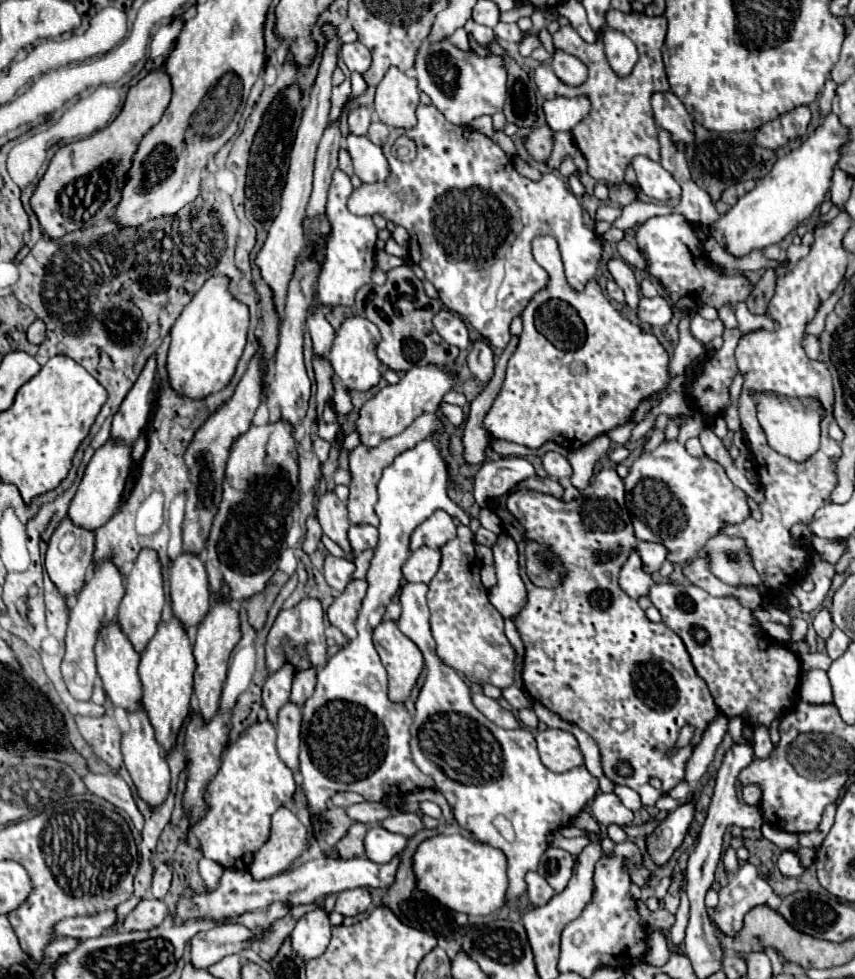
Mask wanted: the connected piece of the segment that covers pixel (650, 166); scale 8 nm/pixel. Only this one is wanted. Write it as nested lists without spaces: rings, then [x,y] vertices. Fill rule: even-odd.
[[[638,155],[632,159],[632,167],[638,177],[640,189],[658,201],[668,201],[668,199],[678,199],[680,197],[680,185],[674,181],[674,177],[656,161]]]

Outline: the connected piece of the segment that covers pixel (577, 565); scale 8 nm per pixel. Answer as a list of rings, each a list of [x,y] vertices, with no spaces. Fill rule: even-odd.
[[[602,469],[572,503],[564,503],[562,499],[554,499],[552,495],[544,495],[532,489],[518,489],[508,495],[508,509],[524,525],[526,537],[552,547],[552,551],[568,569],[564,583],[556,589],[536,587],[528,581],[528,577],[524,577],[528,603],[514,619],[514,625],[518,633],[522,633],[522,641],[526,647],[522,671],[524,687],[534,701],[540,701],[546,709],[560,715],[564,721],[578,725],[582,731],[594,737],[602,753],[604,775],[614,783],[628,785],[638,791],[642,803],[650,807],[658,801],[660,795],[668,793],[676,783],[684,779],[684,765],[692,749],[698,745],[706,725],[716,717],[718,709],[704,679],[700,679],[698,675],[692,677],[696,669],[692,667],[692,659],[682,639],[674,631],[664,627],[664,623],[652,623],[638,607],[638,603],[630,599],[618,585],[620,567],[636,547],[632,521],[624,505],[624,481],[618,477],[616,469]],[[614,717],[624,719],[624,723],[628,725],[624,733],[616,733],[610,727],[610,721]],[[686,725],[700,727],[700,731],[694,731],[690,745],[682,747],[674,757],[666,757],[664,753],[676,745],[678,735]],[[620,763],[628,763],[632,767],[632,773],[616,773],[614,767]],[[650,777],[658,777],[662,781],[660,791],[648,783]]]

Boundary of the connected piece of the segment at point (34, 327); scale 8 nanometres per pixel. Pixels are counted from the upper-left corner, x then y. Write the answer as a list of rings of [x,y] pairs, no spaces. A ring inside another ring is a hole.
[[[36,319],[36,321],[28,327],[28,341],[30,341],[30,343],[40,345],[40,343],[44,341],[44,335],[46,335],[44,321],[42,321],[42,319]]]

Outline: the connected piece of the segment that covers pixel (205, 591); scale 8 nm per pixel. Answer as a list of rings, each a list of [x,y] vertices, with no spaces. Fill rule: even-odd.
[[[182,553],[170,567],[172,613],[188,631],[208,615],[210,587],[200,557]]]

